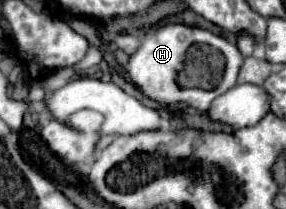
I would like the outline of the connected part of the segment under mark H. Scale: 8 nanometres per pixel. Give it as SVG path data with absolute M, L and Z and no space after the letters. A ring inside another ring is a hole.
M166 25L166 27L160 27L156 31L150 31L142 37L142 45L140 49L130 57L128 65L126 65L126 71L130 75L130 79L134 81L134 85L138 85L142 89L142 93L158 103L168 103L168 105L174 105L174 103L188 103L192 107L196 107L198 111L206 113L208 107L212 105L212 101L216 97L220 97L222 93L230 91L234 85L236 85L236 79L238 79L238 73L242 69L242 63L244 63L244 57L242 53L238 51L236 45L228 43L224 37L218 37L206 29L200 29L200 27L188 27L188 25ZM194 43L204 43L204 45L210 45L214 49L218 49L222 55L228 55L228 67L226 67L226 75L220 83L218 89L214 91L202 91L202 89L188 89L188 87L180 87L178 85L178 73L184 69L186 65L186 51L190 45Z

